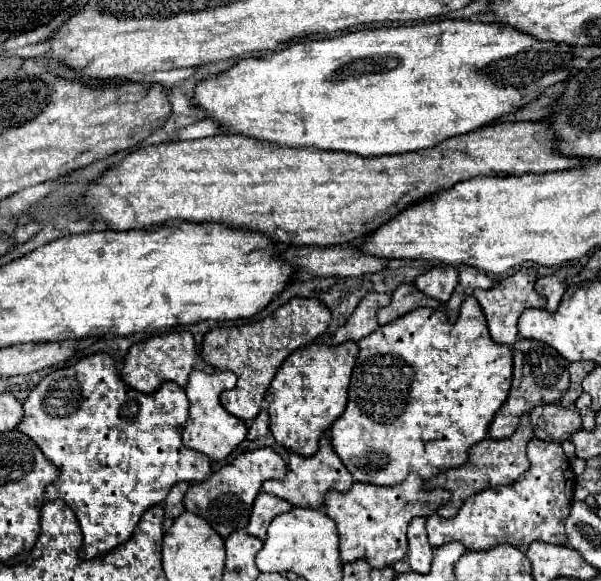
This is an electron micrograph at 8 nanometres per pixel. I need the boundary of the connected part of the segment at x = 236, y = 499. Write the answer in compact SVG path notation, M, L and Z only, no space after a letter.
M272 448L244 452L232 464L226 464L218 472L210 474L208 480L192 484L190 492L186 492L184 506L188 512L202 516L222 538L228 538L232 532L246 528L252 504L262 492L262 484L266 480L282 480L282 476L286 476L286 464Z

